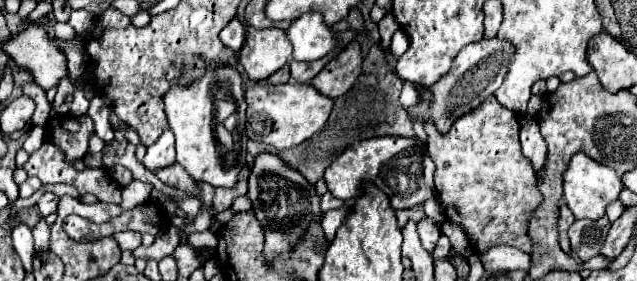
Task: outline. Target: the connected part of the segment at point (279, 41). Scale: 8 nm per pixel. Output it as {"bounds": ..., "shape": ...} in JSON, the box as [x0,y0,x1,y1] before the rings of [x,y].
{"bounds":[239,28,293,80],"shape":[[[267,28],[267,30],[247,30],[245,46],[239,52],[239,60],[243,64],[245,74],[249,80],[265,80],[281,66],[287,64],[293,46],[281,28]]]}

